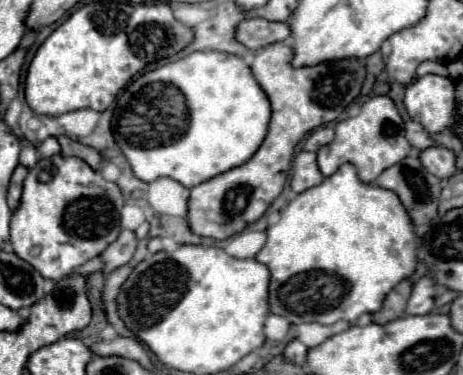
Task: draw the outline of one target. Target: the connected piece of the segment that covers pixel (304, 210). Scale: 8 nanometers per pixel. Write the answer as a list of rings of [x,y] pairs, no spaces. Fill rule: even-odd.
[[[342,165],[314,189],[306,189],[292,199],[280,219],[266,229],[266,245],[256,259],[270,269],[270,313],[286,317],[290,323],[332,325],[340,319],[354,321],[362,313],[376,313],[384,297],[416,267],[414,225],[394,191],[362,183],[354,165]]]

